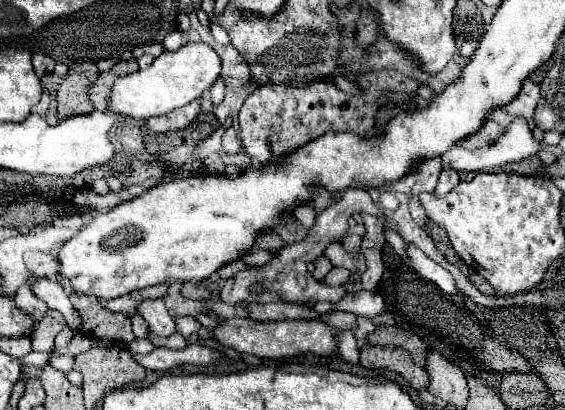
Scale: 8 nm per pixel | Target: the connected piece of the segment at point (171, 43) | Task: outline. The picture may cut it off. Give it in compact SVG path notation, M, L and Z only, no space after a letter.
M171 31L165 35L165 39L161 41L165 51L177 51L183 45L183 33L181 31Z

